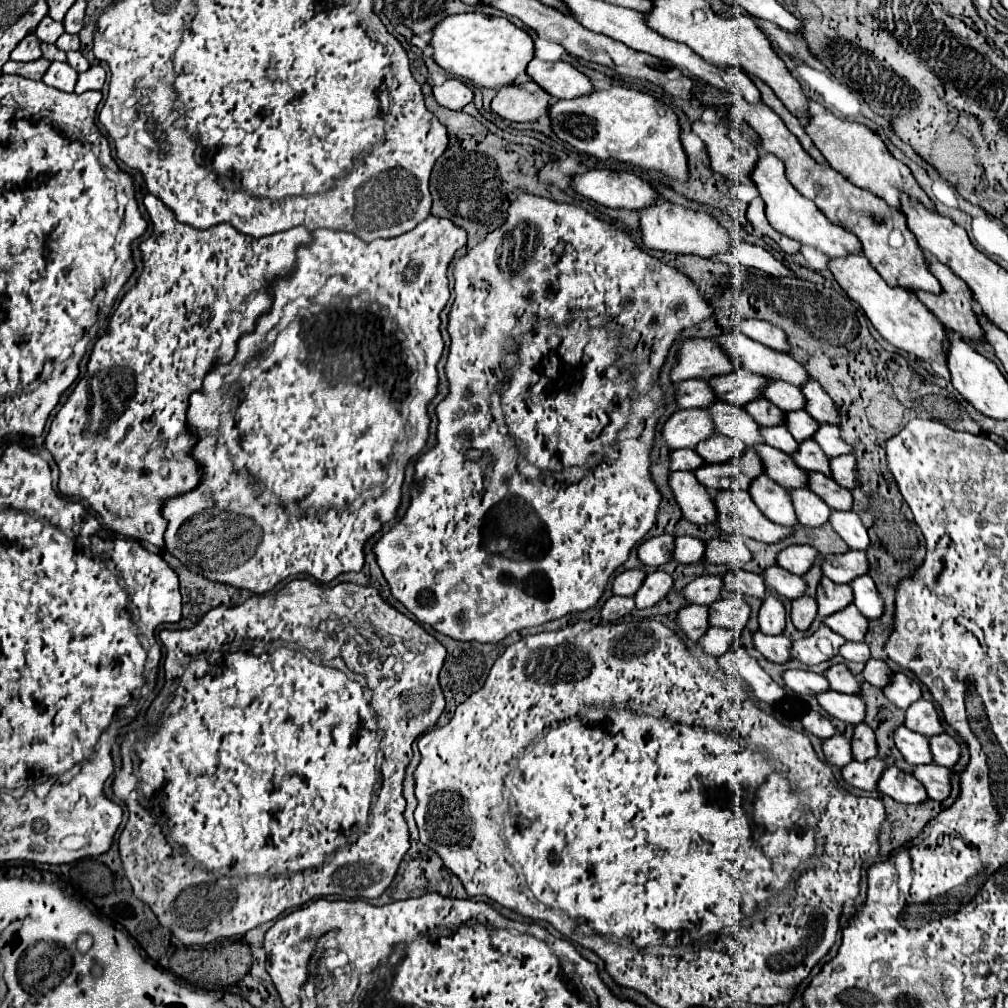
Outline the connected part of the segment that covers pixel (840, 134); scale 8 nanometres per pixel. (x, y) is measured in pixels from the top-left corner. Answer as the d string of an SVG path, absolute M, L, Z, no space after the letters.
M810 101L810 115L812 117L810 123L806 125L806 133L812 137L814 145L820 149L820 153L826 157L832 169L838 169L854 185L878 195L880 199L890 203L890 207L898 207L898 199L902 195L910 195L912 199L918 199L922 205L934 211L934 203L910 175L910 169L890 155L884 141L874 131L870 131L866 125L834 117L816 101Z

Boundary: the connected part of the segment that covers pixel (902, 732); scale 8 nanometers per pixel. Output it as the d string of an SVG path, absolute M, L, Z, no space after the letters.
M902 725L902 727L896 727L894 731L894 743L910 765L932 763L932 753L928 747L928 739L924 735L918 735Z

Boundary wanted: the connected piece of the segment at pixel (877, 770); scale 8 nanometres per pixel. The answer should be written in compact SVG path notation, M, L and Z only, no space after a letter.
M874 757L874 759L868 759L868 763L850 761L846 767L840 769L840 773L842 773L842 779L846 783L850 783L852 787L874 791L884 767L886 767L886 763L882 763L882 759L878 759L878 757Z

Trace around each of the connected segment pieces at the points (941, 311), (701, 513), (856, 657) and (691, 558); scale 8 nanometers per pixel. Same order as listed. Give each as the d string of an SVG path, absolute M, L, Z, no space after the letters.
M930 259L930 271L942 283L944 291L940 295L932 295L932 293L926 293L926 291L916 291L918 299L938 317L940 323L944 323L944 327L948 327L950 331L954 331L962 339L986 341L986 335L982 335L982 327L978 327L978 311L974 309L978 305L974 303L974 295L970 295L970 287L966 287L966 283L962 283L962 279L958 279L948 267L942 267L942 263L938 263L936 259Z
M670 471L668 485L684 519L698 525L716 521L716 509L710 491L702 487L702 483L698 483L690 471Z
M846 641L846 643L840 647L840 655L842 655L846 661L862 661L862 663L866 663L866 661L870 659L868 645L866 645L866 643L854 643L854 641Z
M676 537L672 559L678 563L694 563L704 557L704 543L694 537Z

